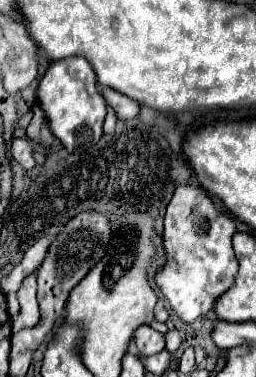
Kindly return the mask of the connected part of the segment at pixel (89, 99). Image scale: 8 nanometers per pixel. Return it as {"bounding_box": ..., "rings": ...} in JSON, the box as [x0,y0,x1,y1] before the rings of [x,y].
{"bounding_box":[37,57,107,153],"rings":[[[67,57],[51,63],[47,73],[39,81],[37,103],[45,113],[51,133],[63,143],[69,153],[83,153],[101,139],[107,103],[97,89],[95,71],[85,57]]]}

